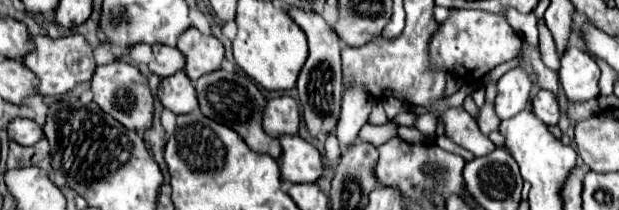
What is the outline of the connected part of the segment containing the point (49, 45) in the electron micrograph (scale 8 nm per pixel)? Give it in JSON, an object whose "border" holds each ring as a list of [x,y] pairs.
{"border":[[[75,33],[59,39],[39,35],[39,37],[33,37],[33,41],[35,41],[35,51],[29,53],[23,61],[35,75],[41,77],[41,85],[39,85],[41,95],[63,95],[73,87],[77,87],[79,83],[91,79],[97,63],[91,55],[91,45],[85,41],[83,35]]]}

